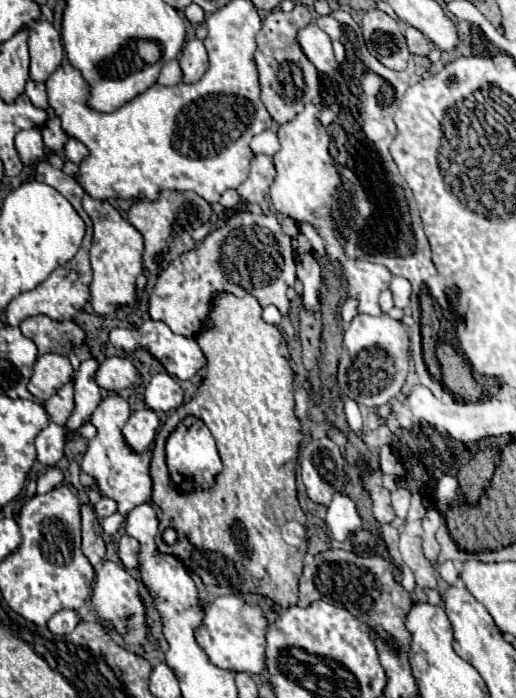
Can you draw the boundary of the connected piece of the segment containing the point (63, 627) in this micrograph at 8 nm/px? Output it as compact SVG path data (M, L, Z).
M65 609L65 611L59 611L55 617L51 617L49 623L47 623L47 627L49 627L49 631L55 633L55 635L67 635L67 633L71 633L71 631L75 629L75 625L77 625L79 621L81 621L81 619L79 619L77 611Z

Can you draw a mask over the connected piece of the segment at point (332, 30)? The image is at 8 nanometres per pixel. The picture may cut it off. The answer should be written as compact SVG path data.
M319 15L315 17L315 23L319 29L323 29L331 39L339 39L341 37L341 25L331 17L331 15Z

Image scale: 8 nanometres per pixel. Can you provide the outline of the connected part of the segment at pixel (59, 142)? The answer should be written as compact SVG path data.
M57 117L47 119L47 123L41 127L43 133L43 143L45 147L49 147L51 151L61 151L69 136L62 130L61 121Z

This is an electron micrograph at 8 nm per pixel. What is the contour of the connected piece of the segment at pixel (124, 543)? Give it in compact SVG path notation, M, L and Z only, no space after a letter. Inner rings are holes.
M123 535L121 541L119 541L119 559L123 561L125 567L133 569L137 567L137 549L139 549L139 543L129 537L129 535Z

